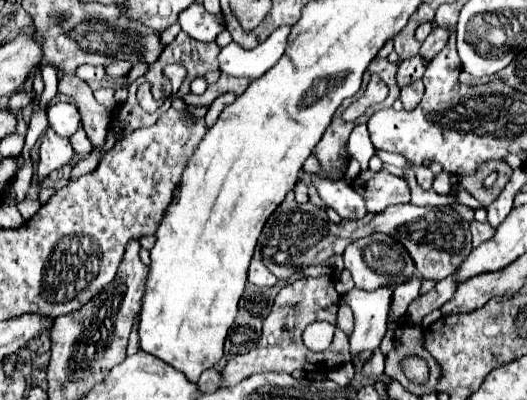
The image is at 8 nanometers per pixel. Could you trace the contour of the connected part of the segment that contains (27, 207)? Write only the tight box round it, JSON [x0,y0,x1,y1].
[17,197,41,219]

